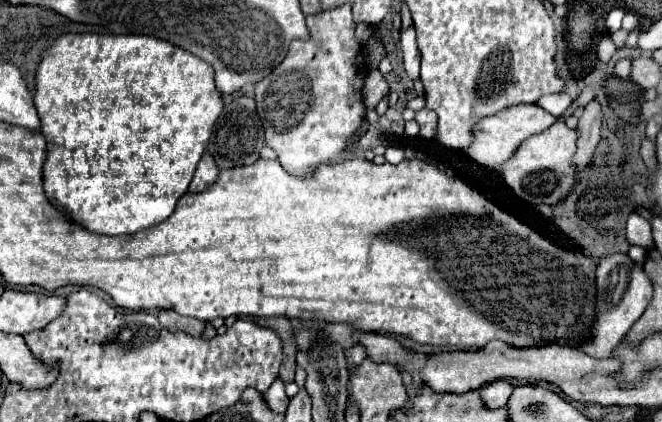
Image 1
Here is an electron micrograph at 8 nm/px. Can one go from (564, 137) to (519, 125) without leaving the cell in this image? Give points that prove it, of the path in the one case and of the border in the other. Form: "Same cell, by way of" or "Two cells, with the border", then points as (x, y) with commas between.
Two cells, with the border (496, 171), (504, 163), (507, 163), (511, 156), (514, 156), (515, 150), (519, 147), (519, 144), (523, 143), (523, 140), (550, 128), (558, 119)

